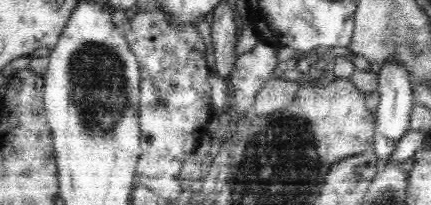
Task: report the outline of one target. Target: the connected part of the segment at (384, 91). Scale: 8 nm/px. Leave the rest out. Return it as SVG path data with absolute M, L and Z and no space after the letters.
M391 61L390 63L381 64L380 67L376 68L376 71L378 73L379 104L377 104L375 112L375 132L371 148L375 152L380 168L383 168L385 164L391 162L389 158L399 139L407 130L411 129L411 111L415 105L415 100L411 90L413 82L409 80L409 73L407 73L405 65Z

